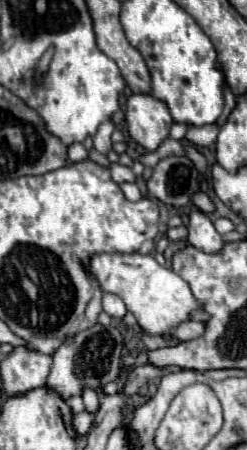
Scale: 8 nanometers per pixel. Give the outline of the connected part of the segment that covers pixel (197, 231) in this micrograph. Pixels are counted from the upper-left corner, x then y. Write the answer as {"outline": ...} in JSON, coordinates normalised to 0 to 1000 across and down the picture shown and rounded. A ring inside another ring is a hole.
{"outline":[[[814,469],[773,473],[757,531],[765,531],[765,540],[781,549],[798,549],[806,558],[830,558],[830,562],[879,562],[879,558],[895,558],[911,549],[911,536],[870,513],[854,487]]]}

